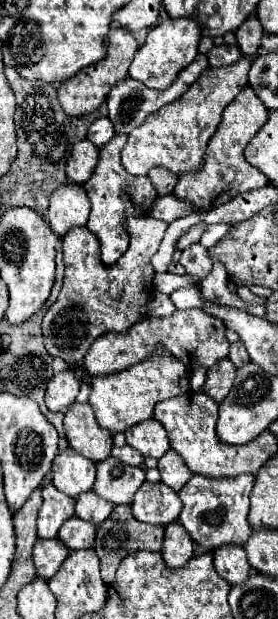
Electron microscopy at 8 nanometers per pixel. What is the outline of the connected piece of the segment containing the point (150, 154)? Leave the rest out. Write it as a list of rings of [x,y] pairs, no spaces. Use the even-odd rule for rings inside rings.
[[[239,58],[229,66],[207,68],[181,98],[159,108],[141,126],[137,126],[127,136],[127,144],[121,152],[121,162],[129,170],[129,174],[145,176],[155,166],[173,170],[173,174],[199,170],[203,164],[207,142],[217,130],[225,106],[247,86],[249,66],[251,62],[247,58]]]

